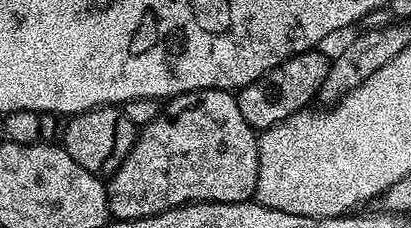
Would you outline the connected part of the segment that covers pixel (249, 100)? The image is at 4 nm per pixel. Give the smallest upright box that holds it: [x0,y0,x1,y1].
[237,50,330,132]

